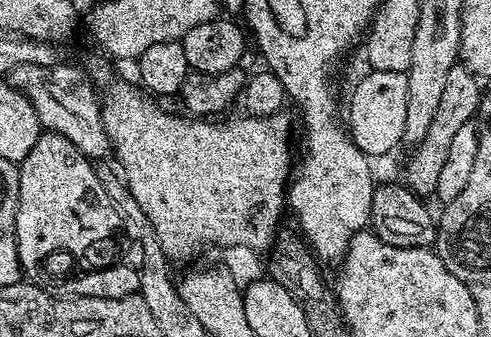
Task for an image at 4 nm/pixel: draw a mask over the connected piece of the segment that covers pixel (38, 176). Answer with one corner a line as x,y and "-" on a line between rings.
45,131
34,142
34,150
18,166
18,210
16,211
16,245
20,259
20,271
31,283
46,288
48,274
48,250
54,246
54,232
58,232
68,218
72,224
78,222
78,214
90,210
98,200
107,198
106,190
96,173
93,161
82,155
78,146
58,134

